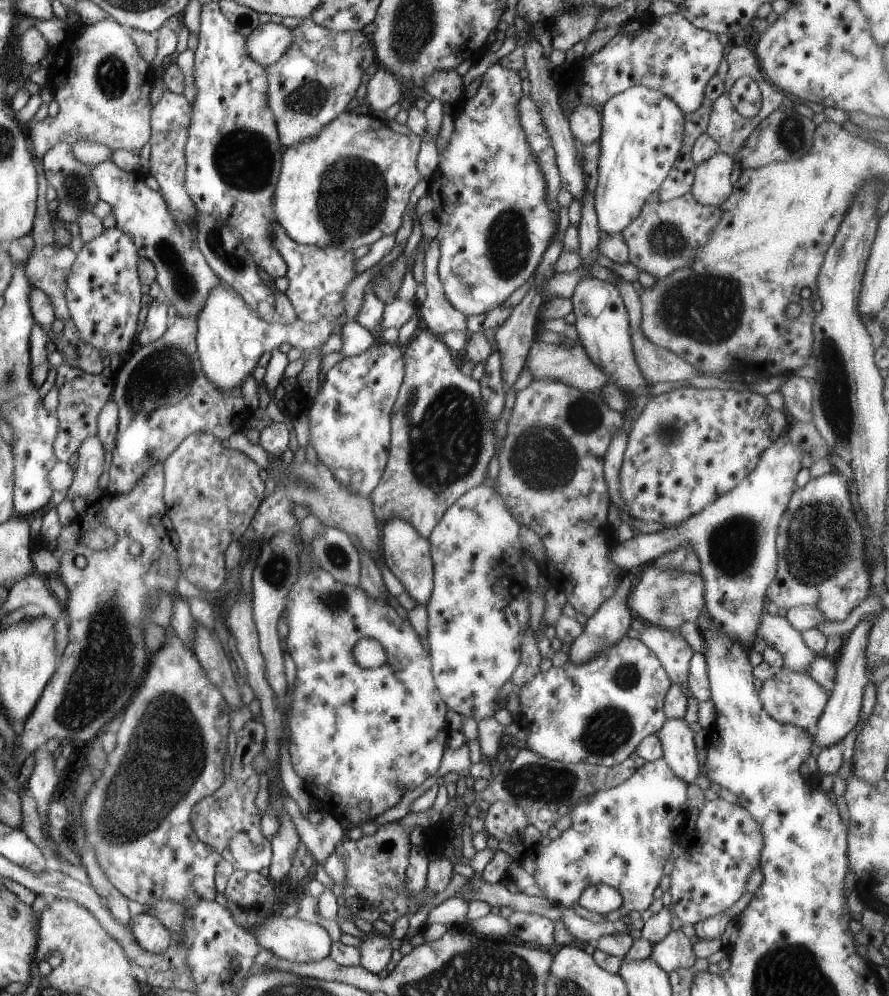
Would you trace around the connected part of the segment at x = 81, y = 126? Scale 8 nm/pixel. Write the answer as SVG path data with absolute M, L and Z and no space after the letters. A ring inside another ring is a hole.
M112 17L92 25L70 26L69 36L57 46L48 45L48 34L44 30L32 28L18 38L18 50L21 68L28 68L43 60L45 55L52 53L53 64L49 75L49 86L59 104L56 117L46 117L35 122L28 129L34 145L34 153L41 160L47 150L57 142L78 143L80 141L97 142L109 146L112 150L126 149L138 151L151 137L150 90L155 83L150 63L140 54L130 30L116 22Z

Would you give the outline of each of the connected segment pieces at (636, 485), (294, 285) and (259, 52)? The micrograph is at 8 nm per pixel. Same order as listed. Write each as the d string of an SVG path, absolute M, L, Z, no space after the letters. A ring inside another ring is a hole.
M679 387L668 392L653 396L640 413L640 418L634 422L632 432L628 436L628 448L624 453L624 460L620 469L620 492L627 506L624 510L628 511L632 518L643 520L644 522L660 522L664 525L677 525L691 516L702 512L709 504L717 498L728 494L736 488L746 478L758 464L762 453L789 428L791 421L784 410L777 410L769 407L766 397L754 391L741 391L736 389L696 389L692 387Z
M278 224L275 225L273 245L280 251L287 264L285 276L289 280L289 287L285 293L294 307L297 318L305 323L313 323L322 319L345 317L347 308L344 293L357 275L354 251L336 245L319 247L300 244L292 240Z
M260 23L246 37L249 55L265 67L279 61L292 44L292 31L282 23Z

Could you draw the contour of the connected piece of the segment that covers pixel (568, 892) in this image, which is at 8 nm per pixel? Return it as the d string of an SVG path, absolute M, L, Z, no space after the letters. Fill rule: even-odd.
M663 759L645 762L632 776L612 790L596 793L592 800L575 806L569 816L572 826L562 831L560 837L552 839L548 846L535 846L525 851L520 859L521 867L527 870L541 888L542 894L555 904L572 909L578 916L593 923L617 921L632 911L647 915L647 909L655 900L654 890L663 877L662 871L669 860L672 847L684 836L684 822L688 816L688 783L673 772ZM594 884L608 884L622 895L622 905L609 913L589 911L578 904L580 895Z

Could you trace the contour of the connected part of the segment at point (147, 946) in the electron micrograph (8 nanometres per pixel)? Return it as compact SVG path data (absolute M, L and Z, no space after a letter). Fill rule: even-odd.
M141 913L131 916L129 926L137 943L148 952L163 953L170 944L172 934L150 913Z

